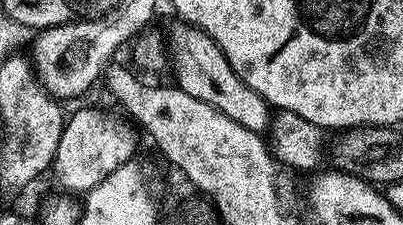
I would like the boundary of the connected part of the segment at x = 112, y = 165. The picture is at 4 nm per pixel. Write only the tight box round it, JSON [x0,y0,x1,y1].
[54,109,137,190]

